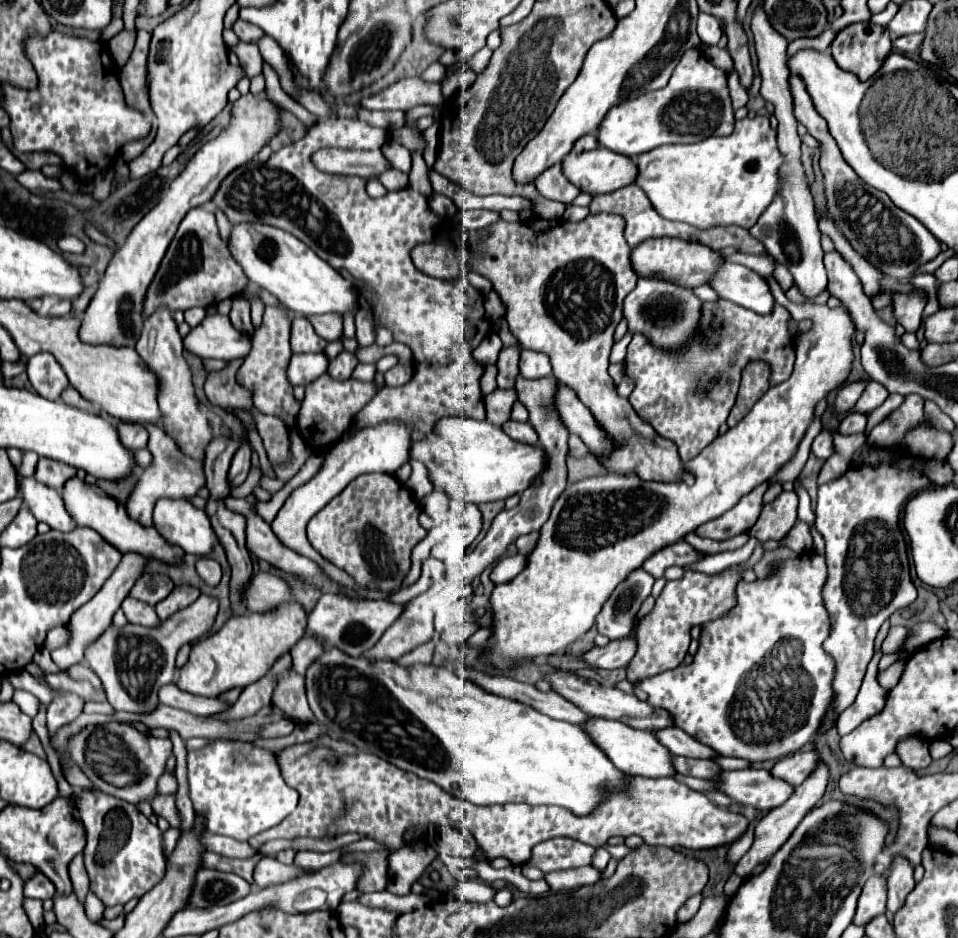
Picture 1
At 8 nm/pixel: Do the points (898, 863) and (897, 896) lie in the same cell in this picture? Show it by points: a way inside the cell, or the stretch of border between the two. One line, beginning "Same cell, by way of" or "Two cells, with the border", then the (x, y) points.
Same cell, by way of (895, 881)

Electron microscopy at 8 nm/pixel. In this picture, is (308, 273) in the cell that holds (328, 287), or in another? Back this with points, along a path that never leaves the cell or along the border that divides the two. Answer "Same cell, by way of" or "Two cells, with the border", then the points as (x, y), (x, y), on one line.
Same cell, by way of (318, 278)

